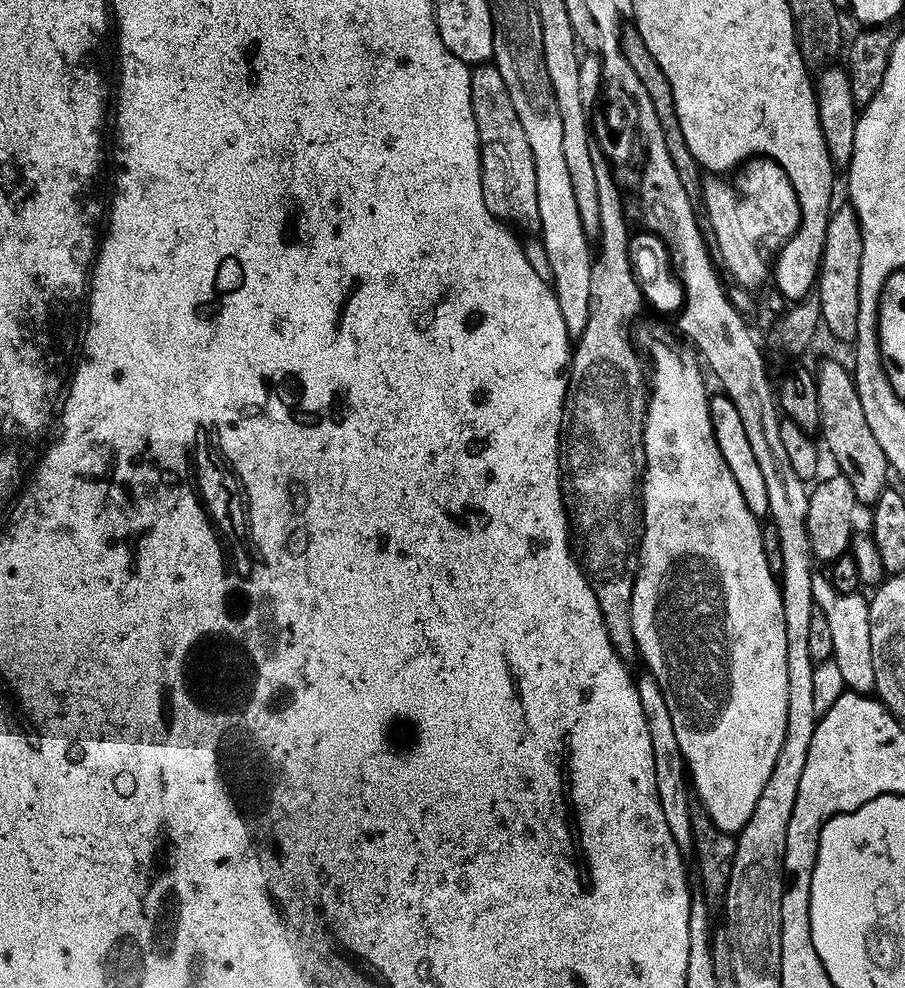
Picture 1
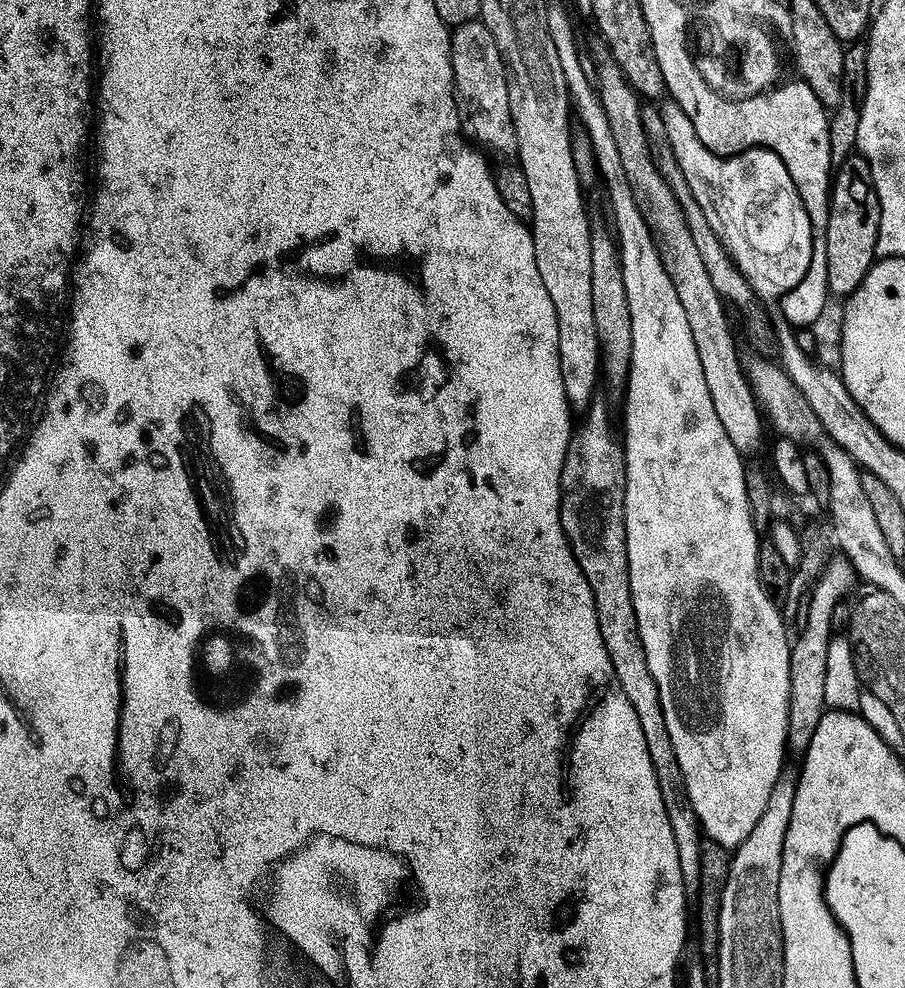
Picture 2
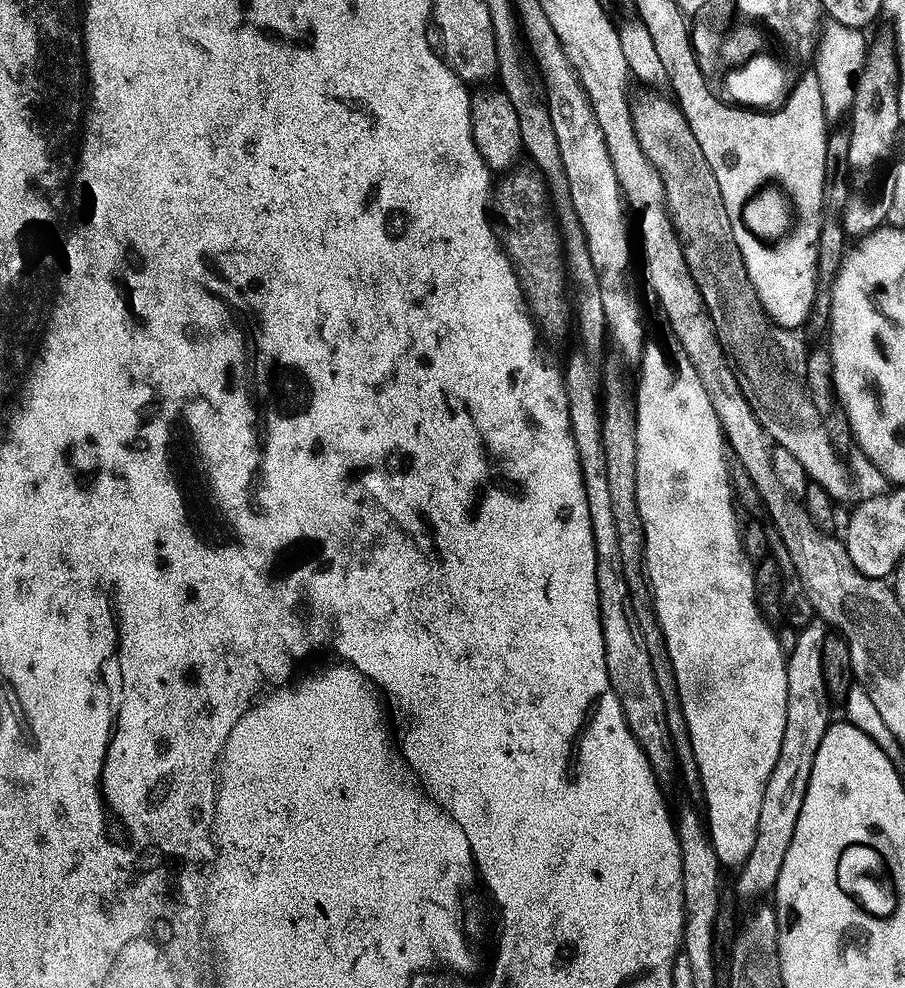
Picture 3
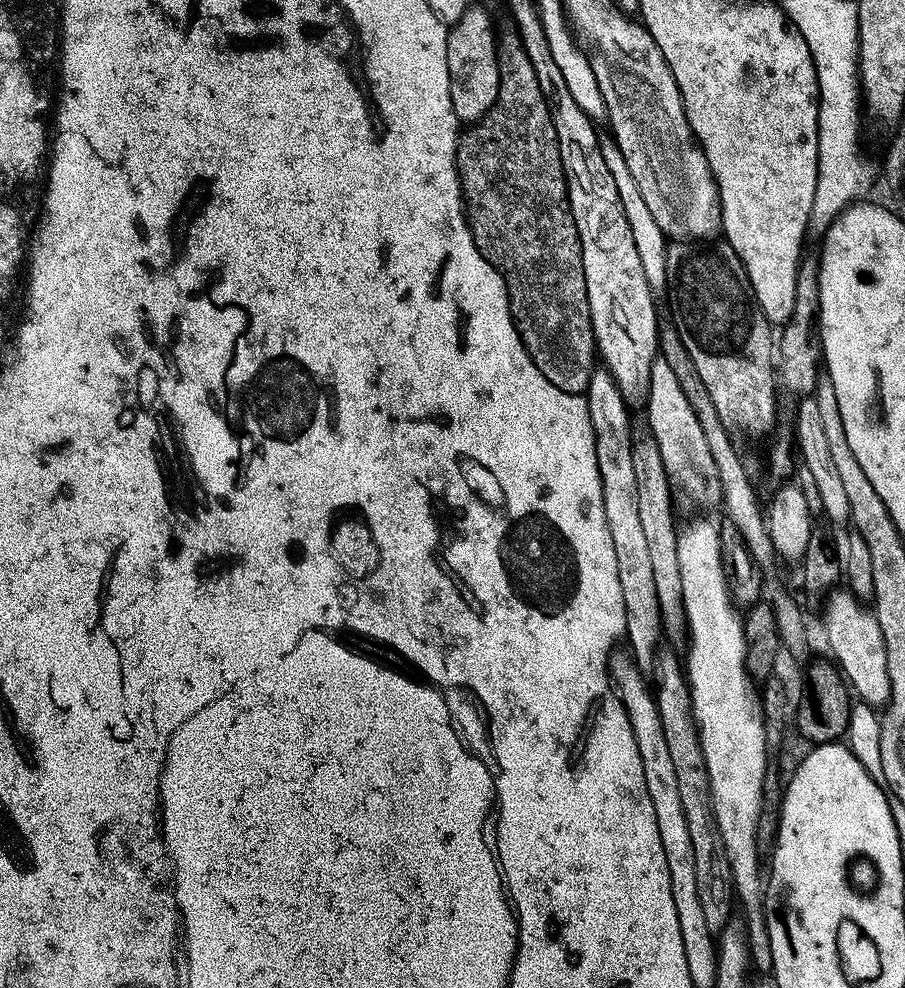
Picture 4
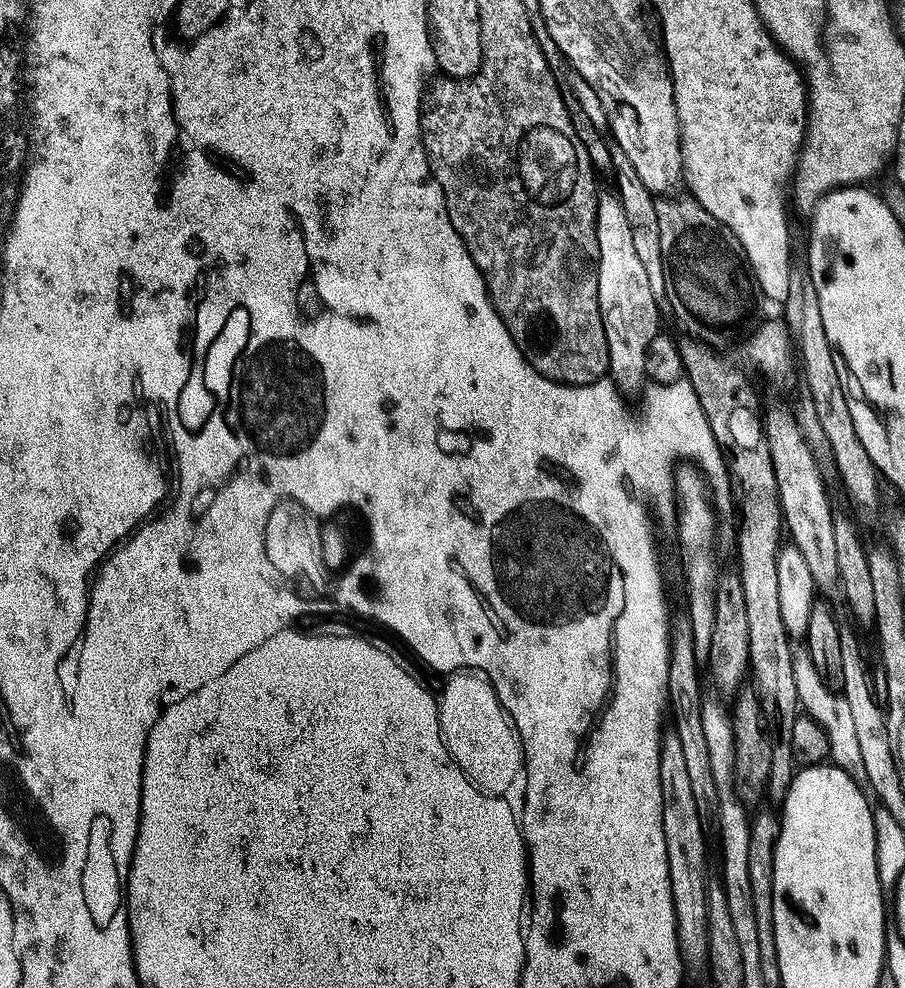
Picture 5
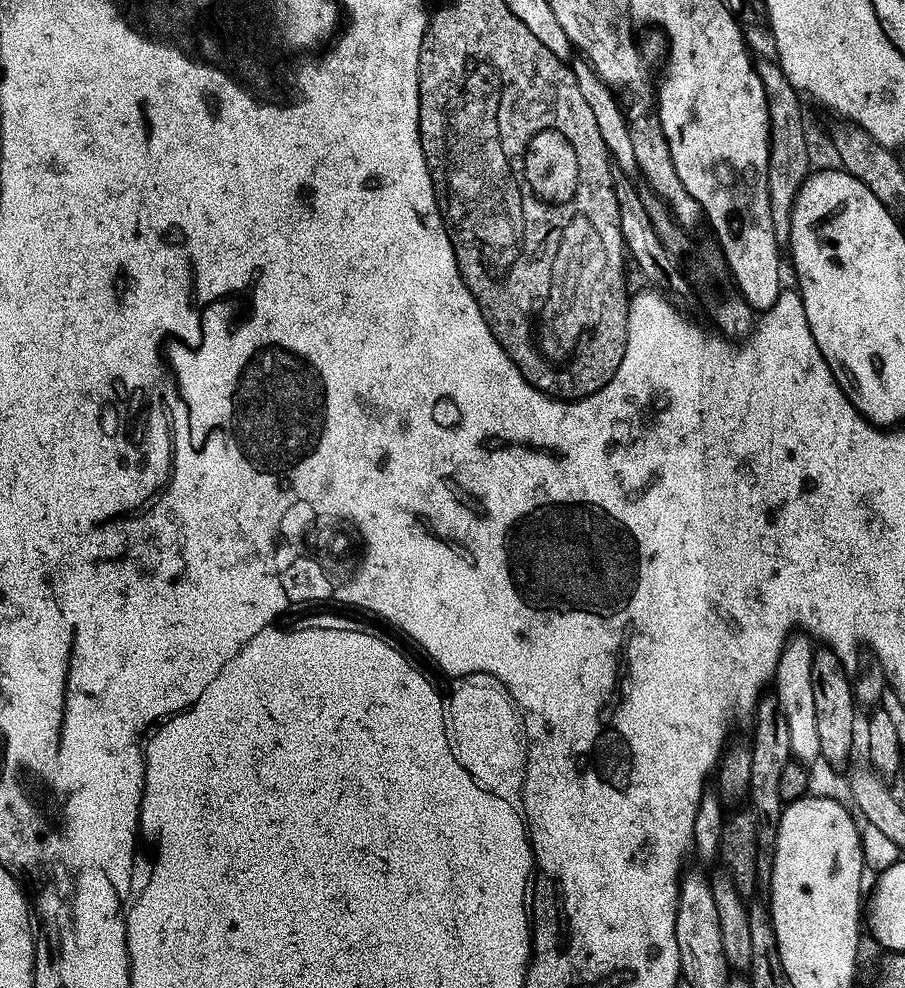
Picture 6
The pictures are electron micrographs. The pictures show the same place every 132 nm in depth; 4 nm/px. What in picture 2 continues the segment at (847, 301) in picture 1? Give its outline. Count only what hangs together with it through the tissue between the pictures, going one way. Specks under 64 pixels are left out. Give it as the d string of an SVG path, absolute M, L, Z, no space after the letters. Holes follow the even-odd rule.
M852 154L844 165L837 167L828 202L826 230L826 278L833 297L847 298L866 278L877 259L876 243L880 233L880 203L874 190L870 166L859 154Z

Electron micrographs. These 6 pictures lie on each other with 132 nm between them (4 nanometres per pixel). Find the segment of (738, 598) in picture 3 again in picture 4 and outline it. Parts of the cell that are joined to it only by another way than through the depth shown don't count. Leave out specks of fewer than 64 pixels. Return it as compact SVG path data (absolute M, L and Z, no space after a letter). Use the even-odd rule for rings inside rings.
M696 520L693 524L686 525L677 538L677 554L682 576L682 616L683 619L688 619L688 636L692 639L692 645L688 648L688 660L686 656L686 675L688 688L692 691L692 713L696 719L696 729L700 732L700 746L710 778L712 813L722 834L722 846L726 846L726 858L730 862L735 895L739 903L740 900L744 903L744 914L748 918L748 955L755 967L757 964L758 967L768 970L772 966L772 955L770 934L764 917L766 880L763 875L760 877L759 859L762 853L756 848L756 827L762 813L760 806L766 802L764 775L770 759L766 750L762 696L744 665L744 622L741 613L736 613L738 608L729 591L729 573L726 571L726 561L721 552L719 527L708 520Z

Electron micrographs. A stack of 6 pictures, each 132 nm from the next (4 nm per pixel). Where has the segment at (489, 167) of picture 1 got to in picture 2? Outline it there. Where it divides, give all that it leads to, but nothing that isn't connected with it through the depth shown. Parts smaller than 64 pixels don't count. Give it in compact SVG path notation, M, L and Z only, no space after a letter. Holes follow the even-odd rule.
M477 18L465 24L455 25L451 29L450 39L452 86L456 94L456 108L460 112L463 135L475 141L481 149L489 148L500 156L515 157L516 135L514 118L510 118L508 71L504 69L502 54L490 30L486 30L484 21Z

